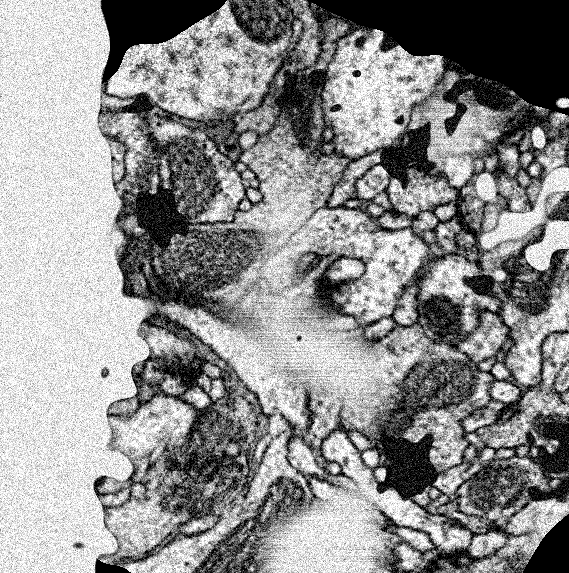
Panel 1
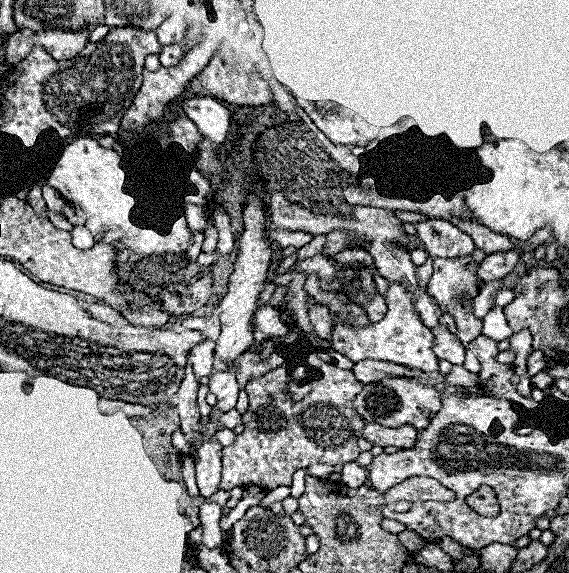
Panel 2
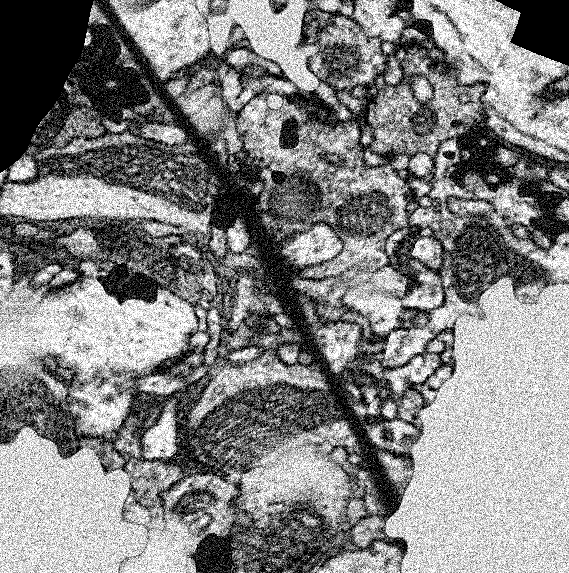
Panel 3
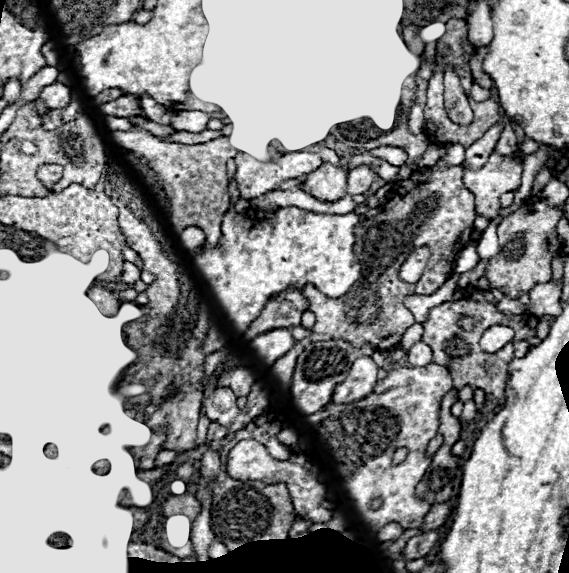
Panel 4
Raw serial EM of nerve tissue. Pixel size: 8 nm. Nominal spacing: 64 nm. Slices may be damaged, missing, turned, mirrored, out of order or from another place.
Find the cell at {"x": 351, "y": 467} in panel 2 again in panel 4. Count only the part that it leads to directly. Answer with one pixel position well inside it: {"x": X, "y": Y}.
{"x": 421, "y": 356}

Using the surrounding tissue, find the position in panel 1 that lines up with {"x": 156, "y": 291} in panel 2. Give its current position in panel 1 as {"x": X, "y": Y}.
{"x": 218, "y": 458}

